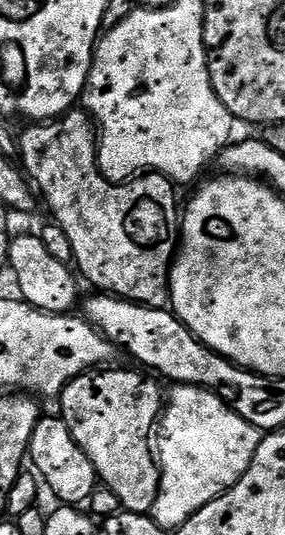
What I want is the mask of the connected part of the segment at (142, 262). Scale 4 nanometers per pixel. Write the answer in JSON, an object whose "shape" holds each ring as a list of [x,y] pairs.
{"shape":[[[73,109],[73,110],[67,111],[67,113],[60,116],[59,119],[54,119],[51,121],[36,121],[36,122],[33,122],[31,125],[28,125],[25,127],[28,127],[28,128],[26,128],[25,131],[22,133],[19,132],[19,135],[18,135],[18,142],[20,144],[19,162],[22,164],[23,170],[26,172],[27,178],[29,180],[34,181],[34,183],[35,183],[35,179],[36,179],[37,184],[35,183],[35,186],[38,188],[38,191],[39,191],[38,186],[40,186],[41,192],[39,191],[39,194],[42,196],[42,199],[43,199],[42,194],[44,194],[44,199],[46,202],[48,202],[48,207],[50,210],[52,210],[53,217],[56,218],[56,219],[53,219],[55,226],[60,227],[62,229],[62,233],[66,233],[66,238],[68,238],[68,240],[70,240],[70,249],[72,250],[72,263],[74,264],[75,270],[77,272],[79,272],[79,274],[81,276],[83,276],[82,274],[84,274],[85,277],[88,278],[89,281],[92,282],[94,286],[96,286],[93,288],[95,288],[95,290],[97,292],[107,293],[109,295],[117,295],[118,298],[120,298],[120,299],[129,299],[131,301],[131,303],[141,303],[144,307],[167,308],[170,303],[170,300],[168,298],[168,277],[169,277],[169,275],[172,274],[172,261],[173,261],[173,259],[175,259],[176,252],[178,250],[178,240],[180,238],[180,221],[182,218],[181,212],[178,210],[178,207],[177,207],[177,211],[176,211],[176,191],[177,191],[177,188],[174,186],[172,180],[167,179],[167,177],[165,177],[164,175],[158,175],[155,173],[148,173],[148,174],[145,174],[143,177],[133,177],[133,178],[131,178],[125,182],[122,182],[122,183],[111,183],[111,181],[109,179],[105,179],[104,174],[102,174],[100,171],[100,160],[98,158],[98,131],[97,131],[97,128],[94,126],[94,120],[93,120],[92,116],[88,114],[87,110]]]}

